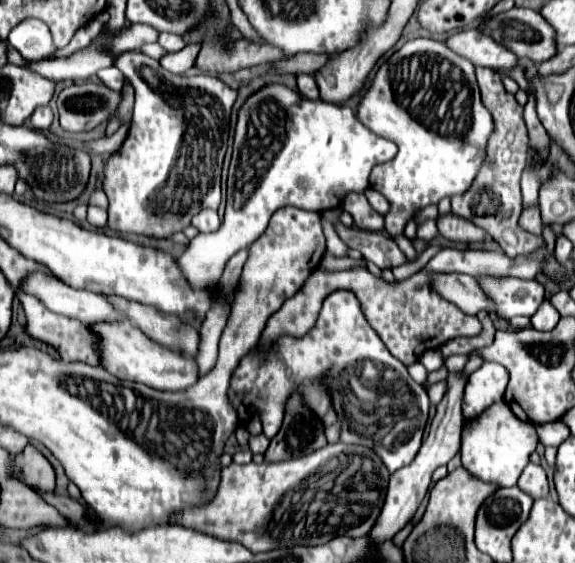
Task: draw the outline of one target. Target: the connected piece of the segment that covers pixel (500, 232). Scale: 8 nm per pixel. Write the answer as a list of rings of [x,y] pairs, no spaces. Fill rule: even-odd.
[[[477,67],[477,83],[481,89],[481,99],[485,107],[491,111],[495,119],[495,131],[487,143],[487,161],[475,179],[477,183],[465,195],[451,199],[451,209],[455,215],[477,223],[477,227],[485,229],[509,257],[533,255],[545,245],[543,237],[535,237],[517,227],[517,219],[521,215],[521,173],[527,161],[527,127],[523,119],[523,105],[517,103],[515,95],[505,91],[501,83],[501,75],[493,69]]]

